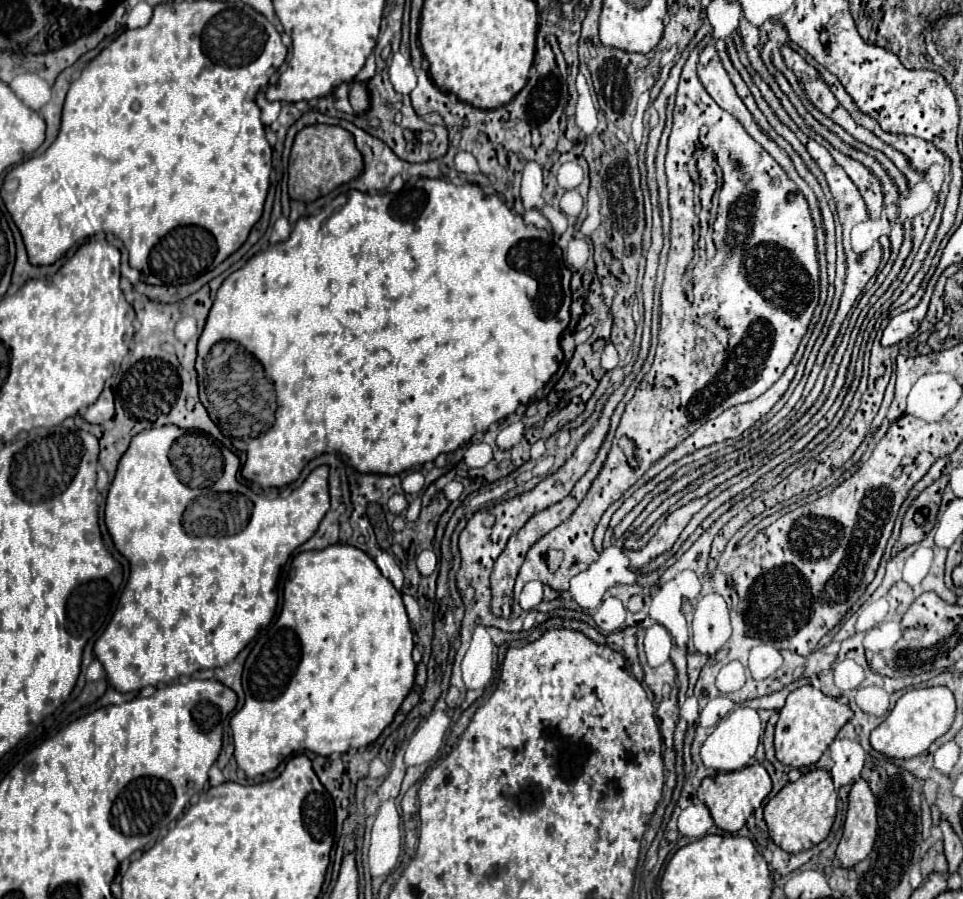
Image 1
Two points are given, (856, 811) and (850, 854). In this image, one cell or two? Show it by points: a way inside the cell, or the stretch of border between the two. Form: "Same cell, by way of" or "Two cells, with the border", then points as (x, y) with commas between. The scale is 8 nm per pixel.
Same cell, by way of (855, 832)

